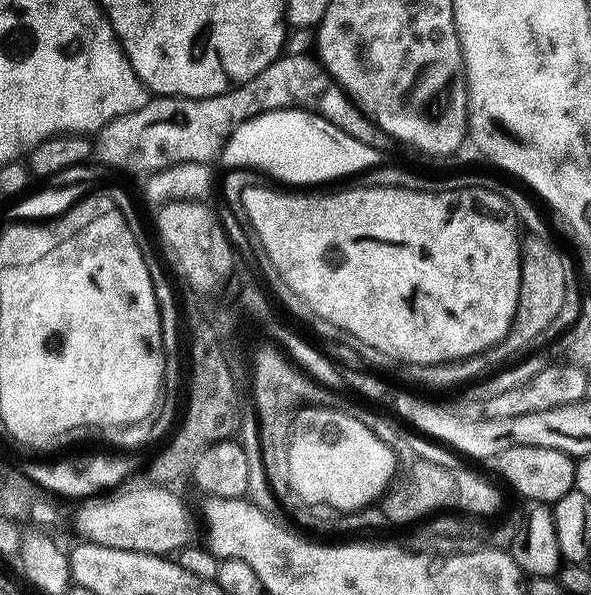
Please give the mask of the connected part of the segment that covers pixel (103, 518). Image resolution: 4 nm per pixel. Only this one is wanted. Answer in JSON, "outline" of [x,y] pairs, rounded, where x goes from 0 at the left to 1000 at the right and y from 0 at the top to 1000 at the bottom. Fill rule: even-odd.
{"outline":[[[237,812],[220,822],[198,818],[176,832],[159,832],[135,844],[137,857],[130,862],[124,882],[130,887],[132,904],[168,913],[174,919],[201,919],[208,926],[293,933],[321,914],[320,869],[305,842],[289,822],[271,815]]]}

